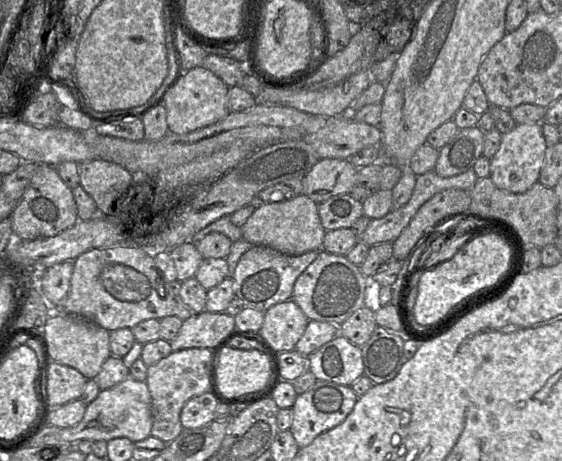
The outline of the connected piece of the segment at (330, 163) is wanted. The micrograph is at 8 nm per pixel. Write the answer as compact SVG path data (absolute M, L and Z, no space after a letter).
M320 159L303 177L304 195L317 204L331 197L350 194L357 185L357 172L345 159Z

